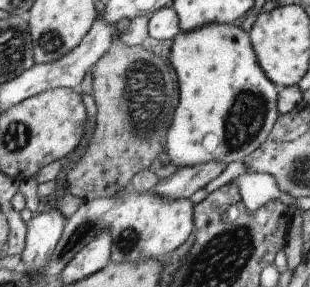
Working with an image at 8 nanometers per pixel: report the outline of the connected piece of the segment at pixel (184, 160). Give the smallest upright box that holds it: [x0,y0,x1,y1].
[166,23,279,168]

